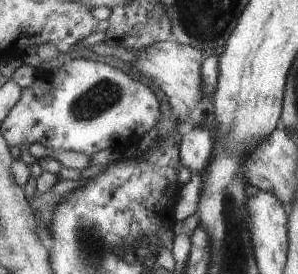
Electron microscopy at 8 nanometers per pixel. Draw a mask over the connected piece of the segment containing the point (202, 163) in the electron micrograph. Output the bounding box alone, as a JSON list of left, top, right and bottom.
[178,127,214,173]

